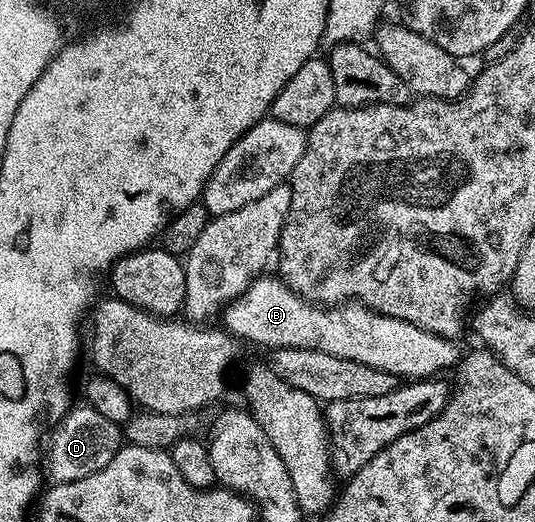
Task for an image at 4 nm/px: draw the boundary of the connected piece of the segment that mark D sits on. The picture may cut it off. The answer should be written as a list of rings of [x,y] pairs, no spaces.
[[[86,404],[72,405],[67,415],[55,423],[45,442],[45,474],[52,483],[85,480],[93,472],[101,472],[113,456],[117,456],[125,439],[120,423],[109,420]]]

